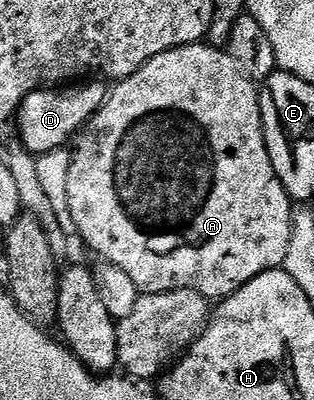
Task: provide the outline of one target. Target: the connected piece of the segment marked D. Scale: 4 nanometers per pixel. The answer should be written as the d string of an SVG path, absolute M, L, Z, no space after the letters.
M82 81L77 85L62 85L57 89L33 91L22 102L16 116L21 144L37 157L47 155L67 146L66 142L73 140L78 132L86 126L88 120L104 105L108 87L102 81Z

